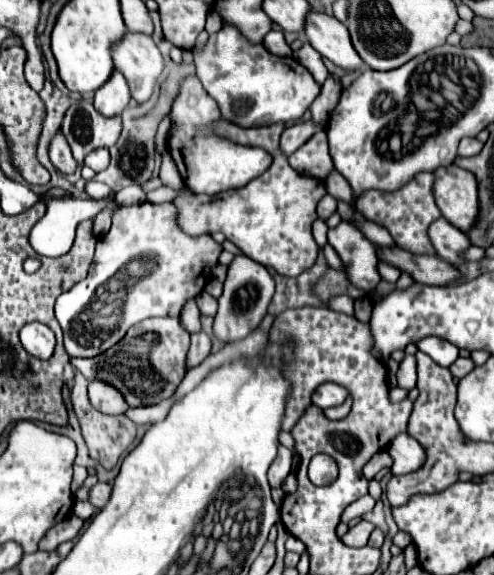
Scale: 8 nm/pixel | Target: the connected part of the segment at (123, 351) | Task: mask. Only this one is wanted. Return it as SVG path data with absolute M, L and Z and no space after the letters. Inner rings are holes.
M177 317L165 319L145 319L131 327L127 335L93 359L71 359L71 365L81 371L87 379L99 379L115 387L129 407L155 405L169 399L181 379L185 377L185 357L189 351L189 333L181 327ZM137 339L137 341L135 341ZM151 371L153 375L147 375Z

